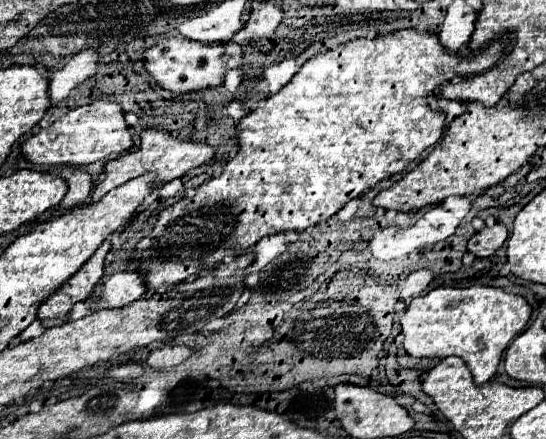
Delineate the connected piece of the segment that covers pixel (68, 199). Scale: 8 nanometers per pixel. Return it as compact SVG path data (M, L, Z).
M74 169L70 175L68 175L68 193L66 197L62 199L60 207L62 209L72 209L72 207L78 207L86 201L86 197L90 195L90 189L92 189L92 177L86 173L86 171L80 171L80 169Z

